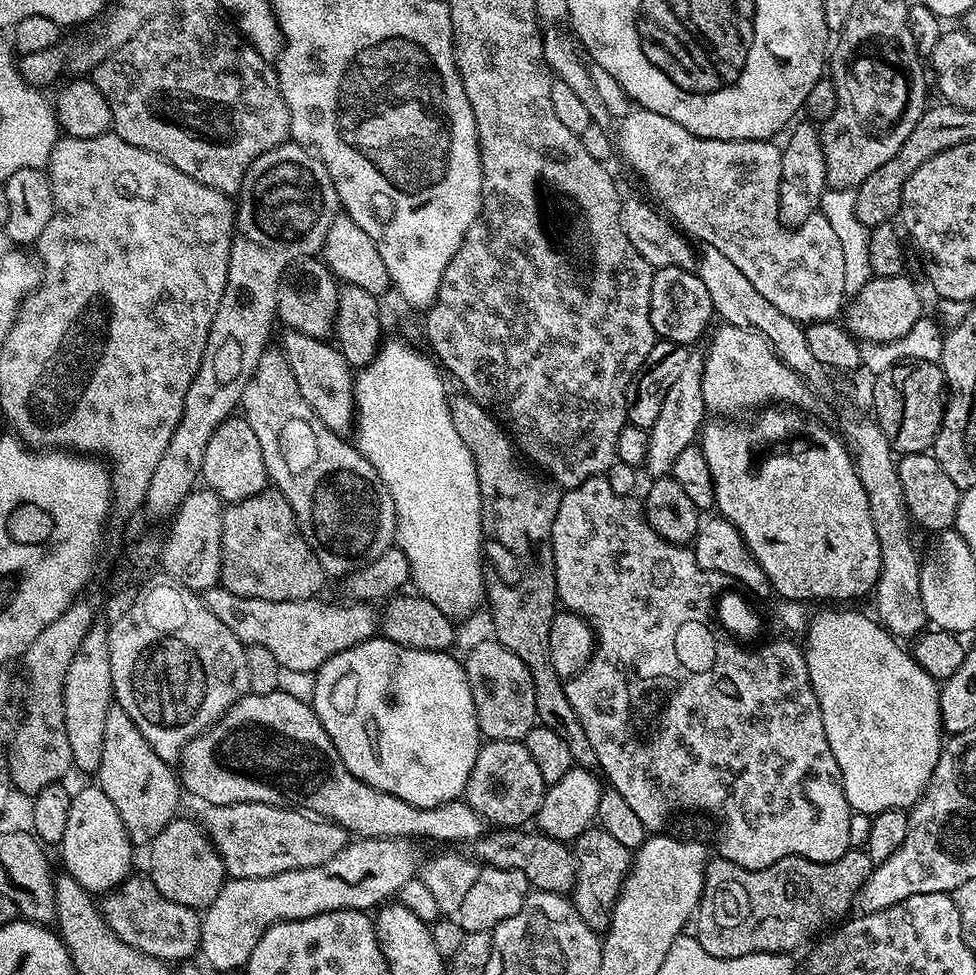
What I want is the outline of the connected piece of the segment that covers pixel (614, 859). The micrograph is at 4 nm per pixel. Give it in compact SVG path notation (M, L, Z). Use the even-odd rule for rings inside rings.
M593 826L584 831L574 842L574 861L576 863L576 883L570 893L572 905L576 913L587 924L597 930L608 927L608 918L612 915L612 908L632 867L633 853L618 838L614 838L605 828Z

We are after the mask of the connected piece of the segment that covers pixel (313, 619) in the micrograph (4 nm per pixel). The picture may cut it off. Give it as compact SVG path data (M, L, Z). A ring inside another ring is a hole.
M222 586L206 589L202 599L210 614L214 614L234 638L246 646L253 644L270 650L270 654L278 658L280 667L286 670L317 673L334 654L342 654L342 650L350 650L350 646L373 639L378 632L378 612L368 602L331 604L325 598L274 602L266 598L242 598L242 594L234 594Z

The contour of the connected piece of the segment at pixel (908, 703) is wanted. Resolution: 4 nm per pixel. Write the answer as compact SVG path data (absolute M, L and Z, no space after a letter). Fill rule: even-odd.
M820 612L811 617L806 629L808 644L803 645L806 666L810 674L810 682L814 694L818 698L818 706L822 710L822 726L826 726L826 742L830 742L830 750L834 750L834 759L842 770L842 782L846 790L846 802L853 812L865 812L873 817L878 812L895 808L911 809L923 796L930 778L934 774L934 766L938 766L938 758L942 747L942 721L940 718L940 689L938 681L922 668L913 653L903 648L901 641L893 636L879 619L867 616L864 612Z

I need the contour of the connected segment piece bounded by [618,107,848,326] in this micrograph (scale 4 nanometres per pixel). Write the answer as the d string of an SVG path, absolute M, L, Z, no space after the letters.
M642 107L629 111L628 115L619 121L619 124L619 155L621 152L624 155L625 162L644 179L645 186L652 191L653 198L651 197L651 199L689 237L695 238L697 241L700 239L699 243L701 245L718 250L718 254L726 254L726 258L730 258L730 262L734 262L734 266L738 266L738 270L742 270L742 274L746 274L746 278L750 278L750 283L754 286L754 290L758 290L758 294L762 294L762 298L766 298L766 302L771 302L773 306L778 306L778 310L782 310L782 314L786 314L786 318L797 320L802 326L813 324L819 320L836 320L839 317L839 312L841 315L845 311L848 287L846 286L846 277L842 271L842 245L838 242L830 222L826 220L819 210L810 218L806 218L802 226L789 226L780 219L782 148L779 143L776 144L772 140L707 140L698 134L690 134L690 130L686 130L686 126L678 126L678 122L670 122L670 118L662 118L662 114L654 114Z

